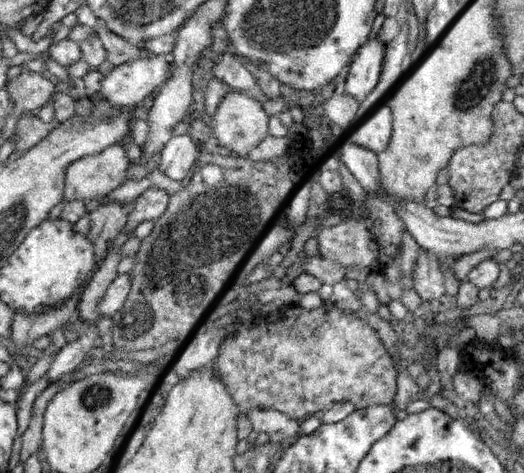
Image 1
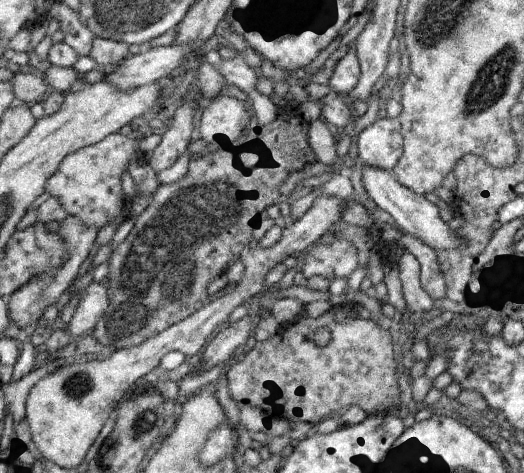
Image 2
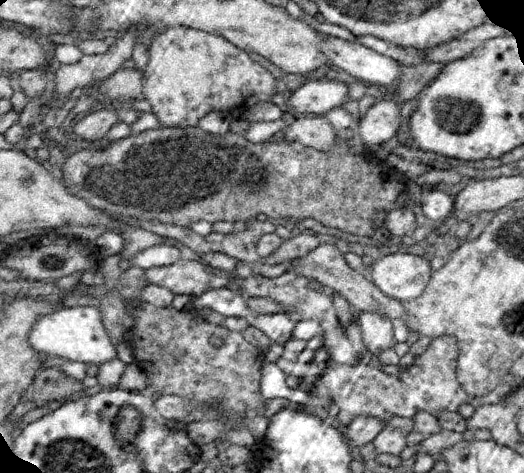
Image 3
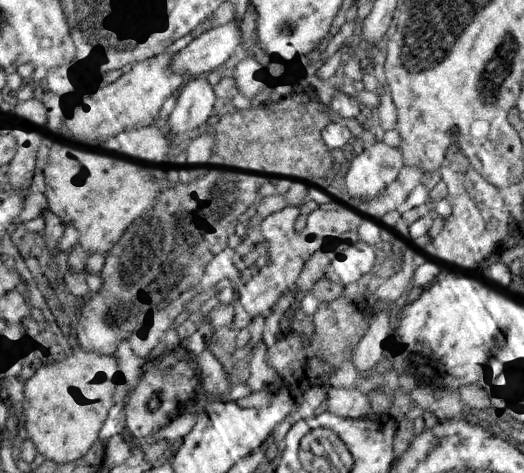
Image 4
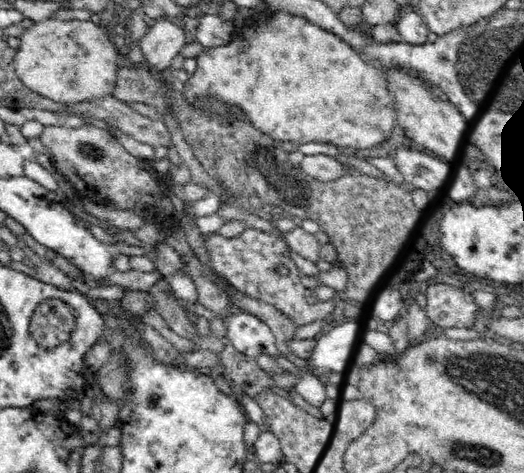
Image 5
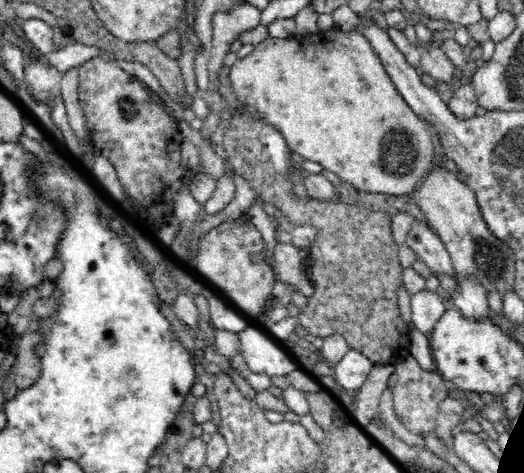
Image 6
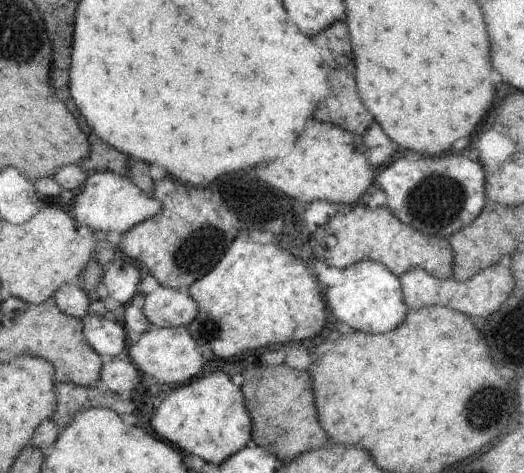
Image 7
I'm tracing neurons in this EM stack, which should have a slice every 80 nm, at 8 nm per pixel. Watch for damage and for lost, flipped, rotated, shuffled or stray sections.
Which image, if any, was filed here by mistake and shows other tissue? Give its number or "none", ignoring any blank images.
7

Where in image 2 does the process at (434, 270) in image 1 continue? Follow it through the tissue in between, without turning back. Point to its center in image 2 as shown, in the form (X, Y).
(430, 278)

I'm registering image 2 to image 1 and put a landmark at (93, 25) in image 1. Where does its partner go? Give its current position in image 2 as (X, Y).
(89, 22)

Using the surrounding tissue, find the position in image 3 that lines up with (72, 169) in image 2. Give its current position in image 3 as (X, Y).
(195, 46)

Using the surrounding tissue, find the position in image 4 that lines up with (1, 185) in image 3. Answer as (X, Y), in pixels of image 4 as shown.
(60, 403)

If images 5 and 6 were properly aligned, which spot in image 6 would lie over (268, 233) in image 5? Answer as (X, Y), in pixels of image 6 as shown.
(252, 236)

